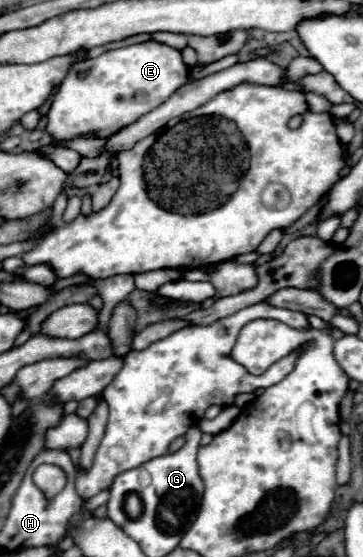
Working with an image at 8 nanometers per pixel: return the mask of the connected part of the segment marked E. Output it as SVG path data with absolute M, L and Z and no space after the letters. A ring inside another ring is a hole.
M157 41L129 45L107 51L97 59L77 61L53 95L45 131L53 141L67 141L87 135L107 139L115 131L121 131L145 113L163 105L187 81L189 67L183 63L181 53ZM79 71L87 71L87 77L79 79Z

